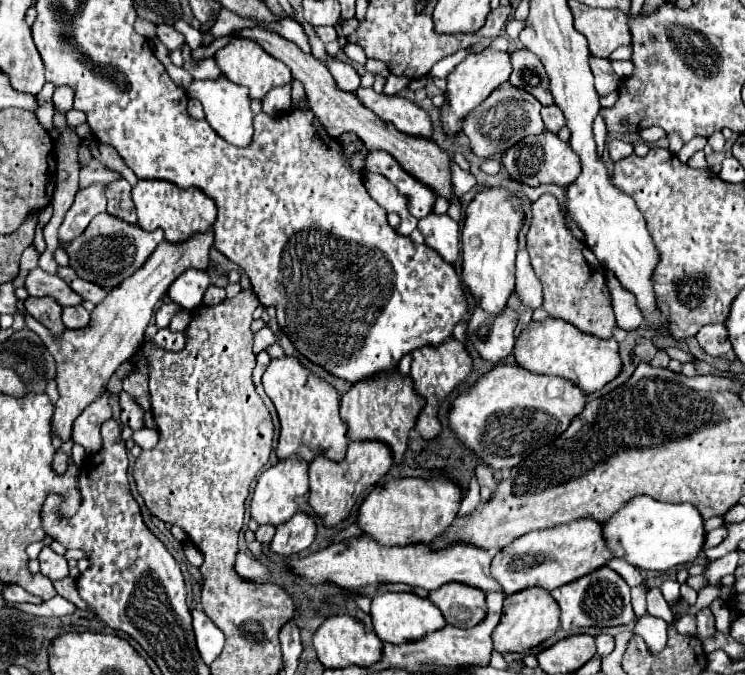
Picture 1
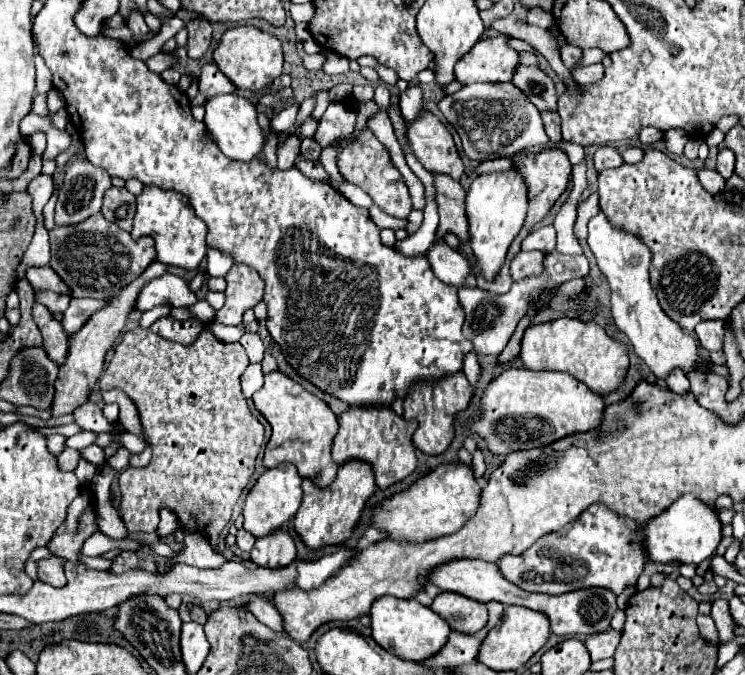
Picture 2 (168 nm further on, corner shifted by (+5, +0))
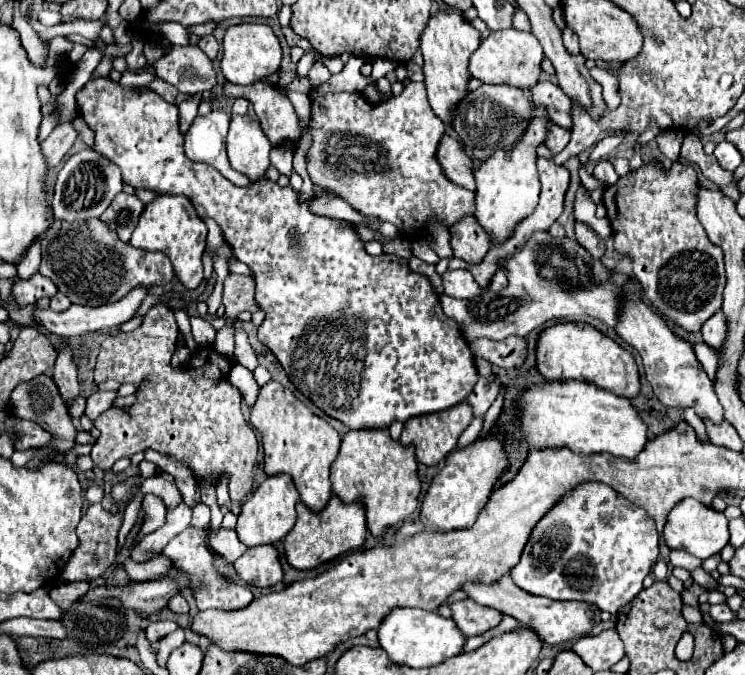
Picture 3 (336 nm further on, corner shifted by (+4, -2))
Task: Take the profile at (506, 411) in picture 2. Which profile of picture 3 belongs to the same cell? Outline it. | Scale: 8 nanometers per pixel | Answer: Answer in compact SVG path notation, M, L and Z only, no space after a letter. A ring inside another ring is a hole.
M585 381L531 385L521 395L521 431L531 447L569 447L575 453L611 453L615 457L637 457L647 445L647 425L629 399L599 389Z

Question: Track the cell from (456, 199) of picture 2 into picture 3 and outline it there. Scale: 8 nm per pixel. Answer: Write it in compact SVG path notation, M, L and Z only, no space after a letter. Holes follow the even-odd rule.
M467 217L451 229L451 247L455 257L467 261L467 263L481 263L487 255L491 243L483 227L479 227L475 217Z

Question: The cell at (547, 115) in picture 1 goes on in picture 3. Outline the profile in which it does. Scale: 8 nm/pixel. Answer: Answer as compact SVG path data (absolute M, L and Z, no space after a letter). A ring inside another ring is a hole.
M551 123L551 135L547 137L545 147L547 147L553 155L557 155L557 153L561 153L561 151L565 149L567 143L569 143L569 131L563 131L561 127L557 127L555 123Z

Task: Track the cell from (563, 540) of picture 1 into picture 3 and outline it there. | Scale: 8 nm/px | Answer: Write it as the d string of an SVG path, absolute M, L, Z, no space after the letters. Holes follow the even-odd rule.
M587 481L571 489L533 527L519 565L511 569L513 581L531 595L549 599L577 599L617 613L643 589L643 579L659 557L655 521L643 507L631 505L605 483Z

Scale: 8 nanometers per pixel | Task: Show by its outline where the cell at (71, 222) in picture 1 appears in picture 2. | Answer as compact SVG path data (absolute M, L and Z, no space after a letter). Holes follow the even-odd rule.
M76 159L68 165L56 203L56 225L76 225L102 209L102 195L112 187L104 169Z

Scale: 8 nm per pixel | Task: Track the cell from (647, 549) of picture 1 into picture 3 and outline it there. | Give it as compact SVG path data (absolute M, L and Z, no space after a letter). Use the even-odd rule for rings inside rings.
M683 499L679 501L671 515L667 517L667 525L663 531L663 537L669 545L669 549L687 549L697 559L707 559L715 553L719 553L729 543L729 531L727 531L727 517L695 499Z

